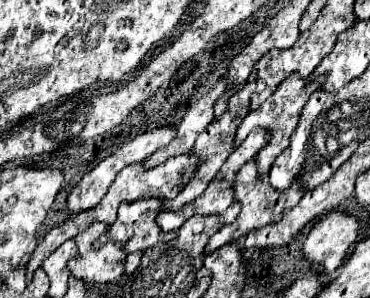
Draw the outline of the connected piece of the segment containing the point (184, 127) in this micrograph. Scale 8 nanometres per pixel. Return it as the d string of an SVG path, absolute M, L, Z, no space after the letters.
M221 80L215 88L211 88L189 112L187 116L179 122L177 126L177 134L175 138L161 150L157 150L153 156L149 156L143 166L147 168L153 168L157 164L163 164L167 158L171 156L179 156L179 154L187 154L195 142L195 138L209 126L209 122L213 122L213 106L215 106L215 100L223 94L223 90L227 88L225 80Z

